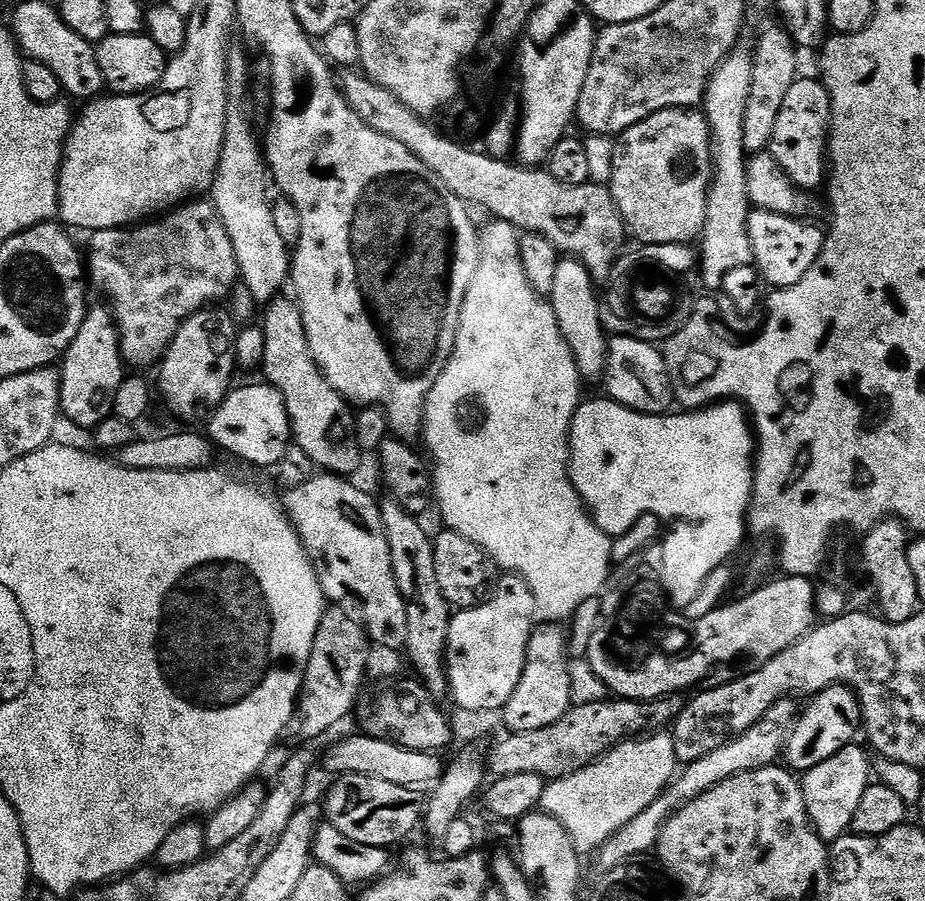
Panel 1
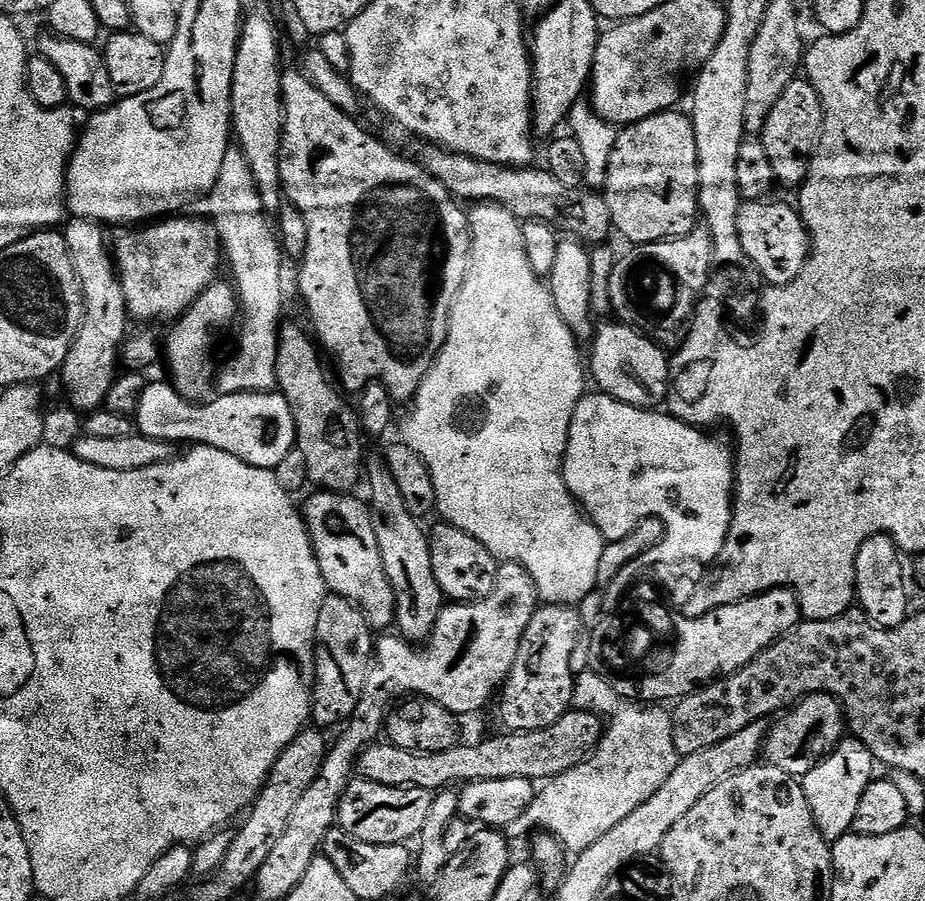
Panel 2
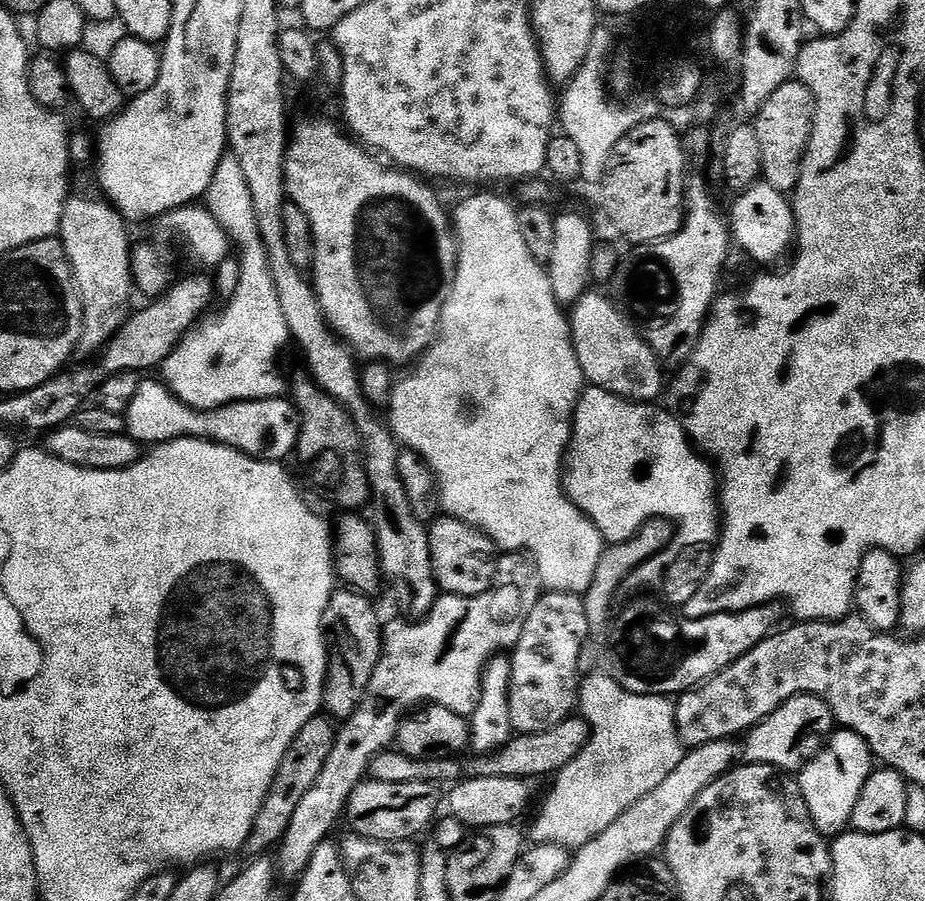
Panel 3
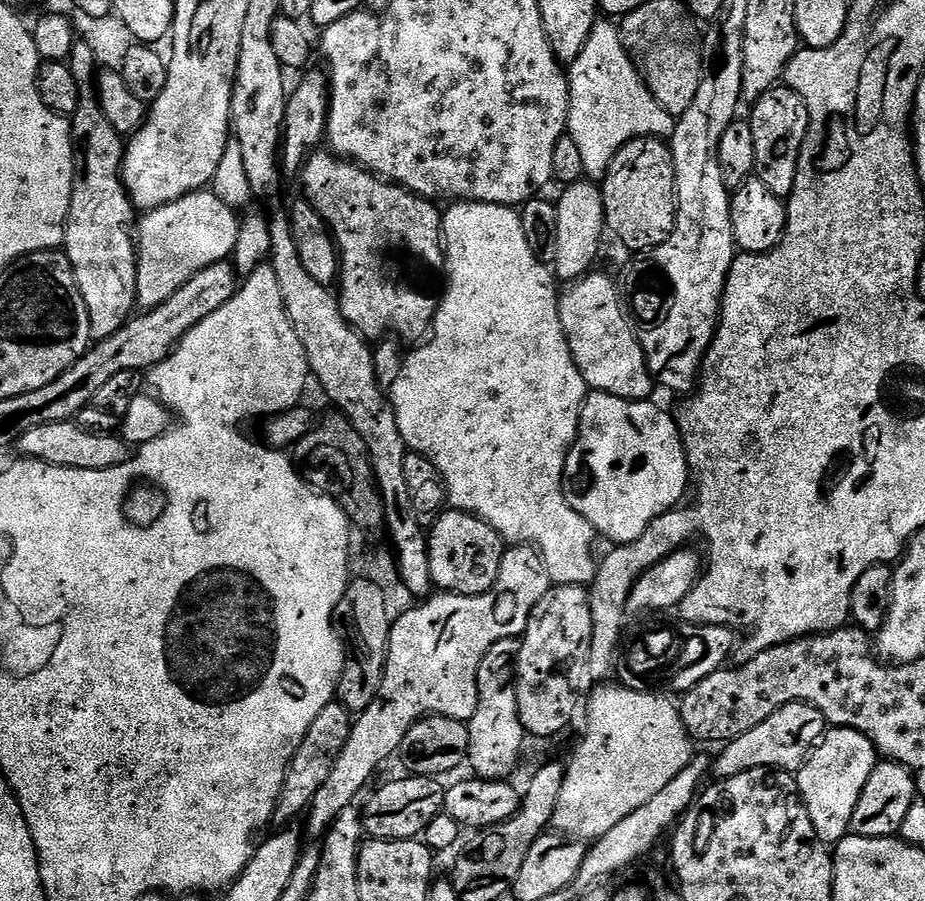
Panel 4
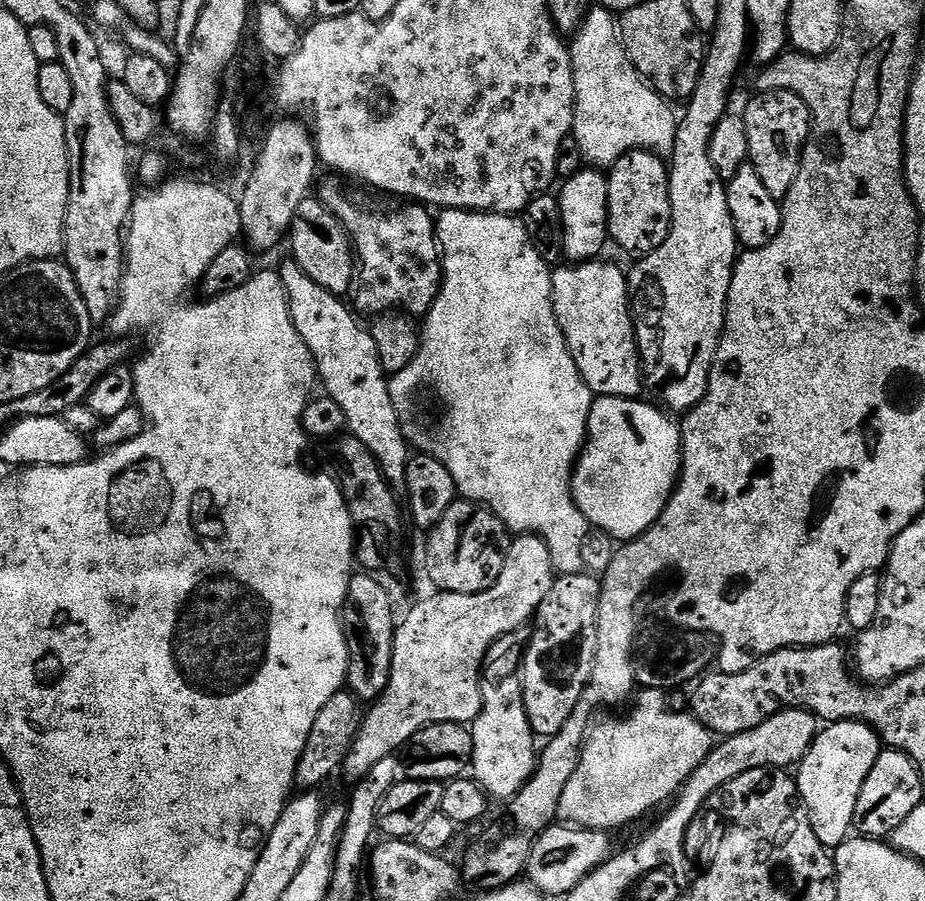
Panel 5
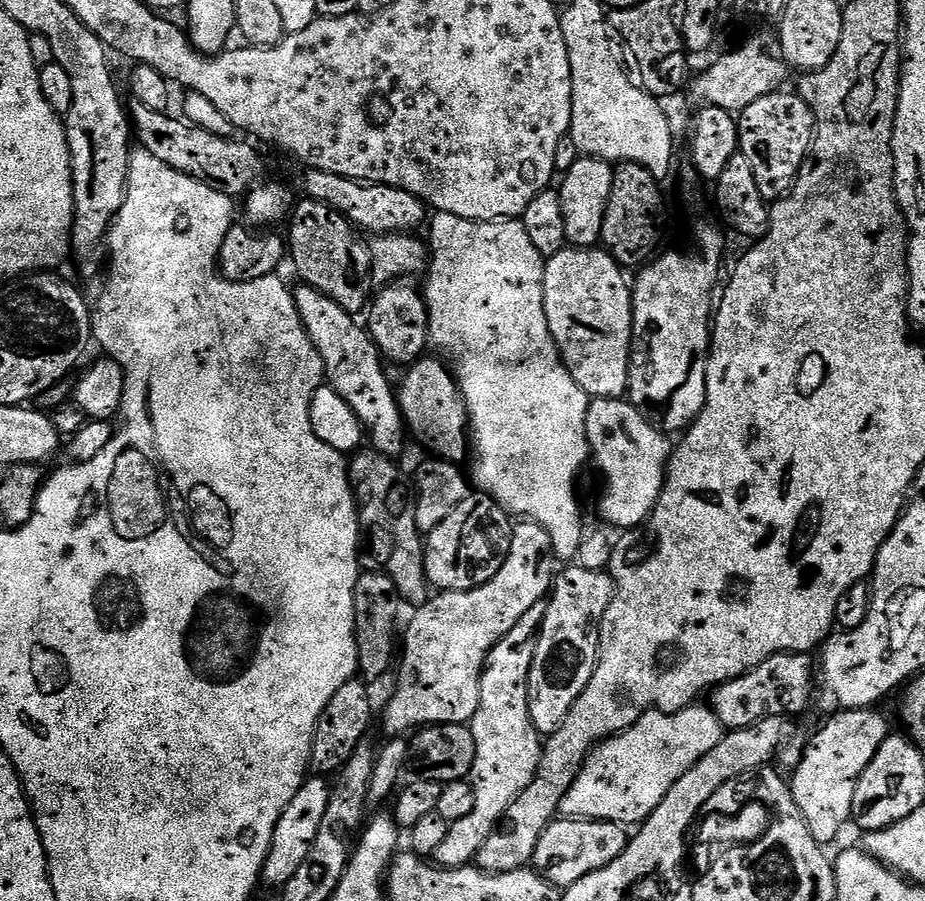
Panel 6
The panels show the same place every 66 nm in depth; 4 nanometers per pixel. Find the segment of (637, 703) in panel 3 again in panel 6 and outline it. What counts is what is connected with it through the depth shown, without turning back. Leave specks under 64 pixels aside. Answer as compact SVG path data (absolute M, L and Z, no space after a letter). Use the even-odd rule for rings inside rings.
M693 706L675 714L649 710L624 732L596 745L588 754L578 778L562 798L559 815L573 820L609 820L639 826L666 798L670 786L694 766L726 735L711 707Z

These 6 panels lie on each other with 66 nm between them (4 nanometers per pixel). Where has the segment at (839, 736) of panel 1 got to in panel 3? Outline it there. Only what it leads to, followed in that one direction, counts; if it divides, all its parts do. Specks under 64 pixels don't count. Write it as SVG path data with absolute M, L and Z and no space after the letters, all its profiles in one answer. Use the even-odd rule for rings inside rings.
M795 696L786 701L774 714L770 714L760 724L756 725L751 732L747 733L742 740L742 756L749 764L769 764L775 768L783 768L785 772L792 774L809 764L813 758L828 743L828 737L837 727L834 714L826 702L817 696Z

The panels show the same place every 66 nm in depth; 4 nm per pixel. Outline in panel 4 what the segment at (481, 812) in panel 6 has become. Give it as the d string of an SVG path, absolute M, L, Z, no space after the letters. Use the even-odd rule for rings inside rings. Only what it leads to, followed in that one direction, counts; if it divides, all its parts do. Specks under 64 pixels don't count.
M517 637L502 638L486 650L482 666L478 666L478 710L466 722L468 725L467 767L472 767L477 777L498 780L511 777L520 751L524 748L526 733L518 718L518 694L516 693L516 659L520 653L520 640Z

